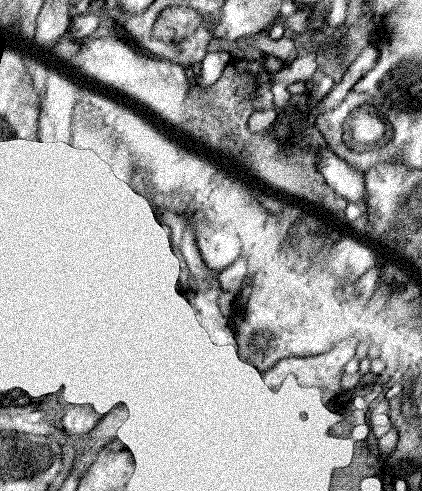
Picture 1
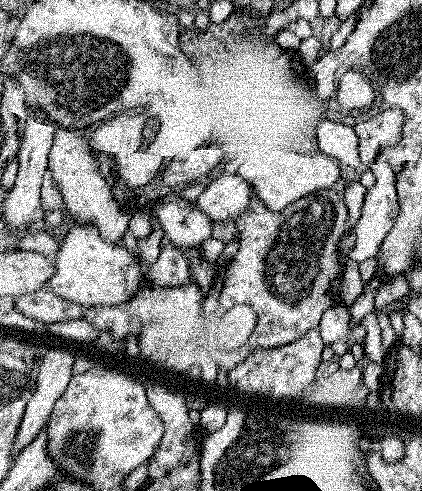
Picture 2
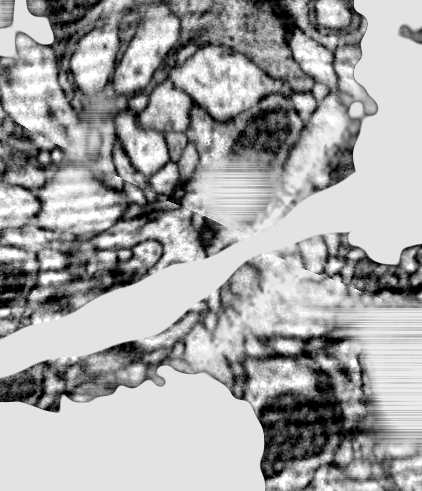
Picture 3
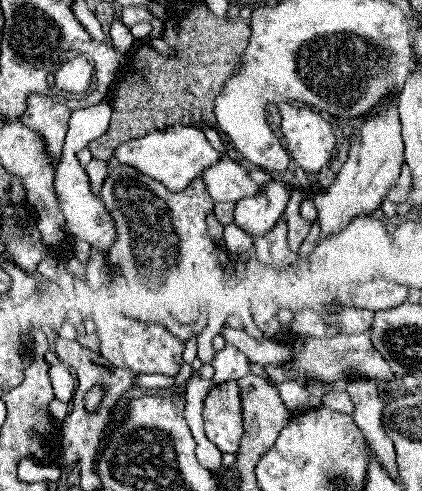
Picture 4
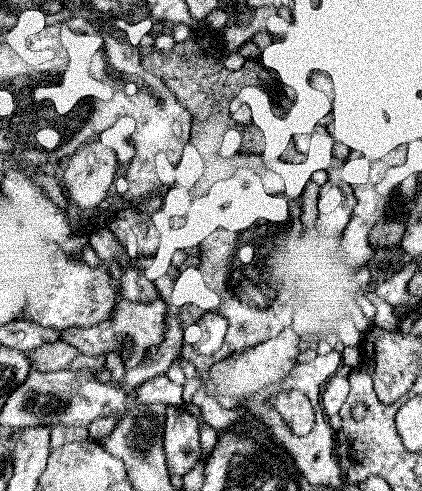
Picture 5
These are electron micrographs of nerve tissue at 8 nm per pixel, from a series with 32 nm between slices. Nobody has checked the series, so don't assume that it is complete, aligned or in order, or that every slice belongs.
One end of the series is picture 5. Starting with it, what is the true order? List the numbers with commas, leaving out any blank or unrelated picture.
5, 2, 4, 3, 1

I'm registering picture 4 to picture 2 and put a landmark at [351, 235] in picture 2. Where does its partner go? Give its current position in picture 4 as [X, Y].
[97, 214]

